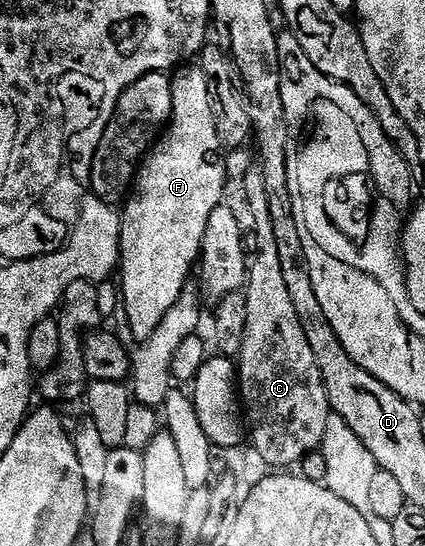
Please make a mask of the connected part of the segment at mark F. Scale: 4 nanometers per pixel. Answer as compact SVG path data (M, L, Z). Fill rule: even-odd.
M188 64L183 68L177 69L171 75L172 79L172 116L170 125L163 131L162 137L153 145L150 153L145 157L140 164L140 169L136 176L134 189L131 191L130 197L123 203L122 217L120 220L120 252L118 255L118 278L120 274L120 286L124 289L124 314L128 317L128 330L134 337L139 340L148 339L151 333L161 323L166 312L174 306L175 301L178 300L180 293L189 285L188 277L193 277L194 267L199 263L200 251L204 249L204 237L206 236L206 224L210 220L210 216L214 212L216 206L221 205L222 198L220 193L224 190L224 181L228 178L228 170L224 167L224 158L222 147L220 144L220 137L218 136L218 110L214 105L214 95L206 72L199 64Z

